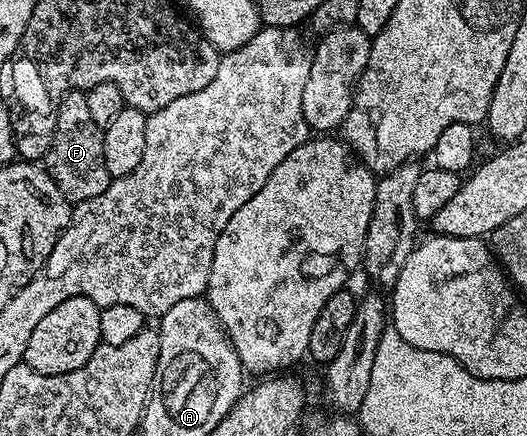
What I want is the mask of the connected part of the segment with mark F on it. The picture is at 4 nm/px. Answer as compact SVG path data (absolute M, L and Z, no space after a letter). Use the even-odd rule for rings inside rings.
M68 91L59 103L53 145L45 156L45 170L72 205L101 197L109 189L112 178L109 169L105 169L103 132L89 114L89 101L82 91Z

